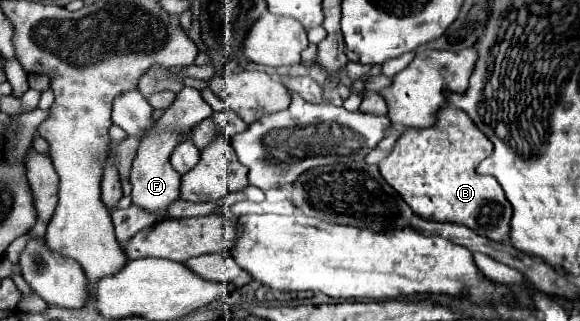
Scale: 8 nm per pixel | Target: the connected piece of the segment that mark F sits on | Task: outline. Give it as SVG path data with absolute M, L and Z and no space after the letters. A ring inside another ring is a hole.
M182 87L182 91L176 95L176 101L172 103L172 107L168 107L164 111L164 115L160 117L158 127L140 141L138 155L132 163L132 173L130 173L134 205L138 205L140 209L146 209L150 213L158 213L162 219L166 217L170 203L174 203L180 193L180 175L172 169L168 157L170 157L174 145L180 143L180 135L184 135L188 129L192 129L200 121L208 119L210 115L212 115L212 109L202 101L200 91L196 91L192 87Z

